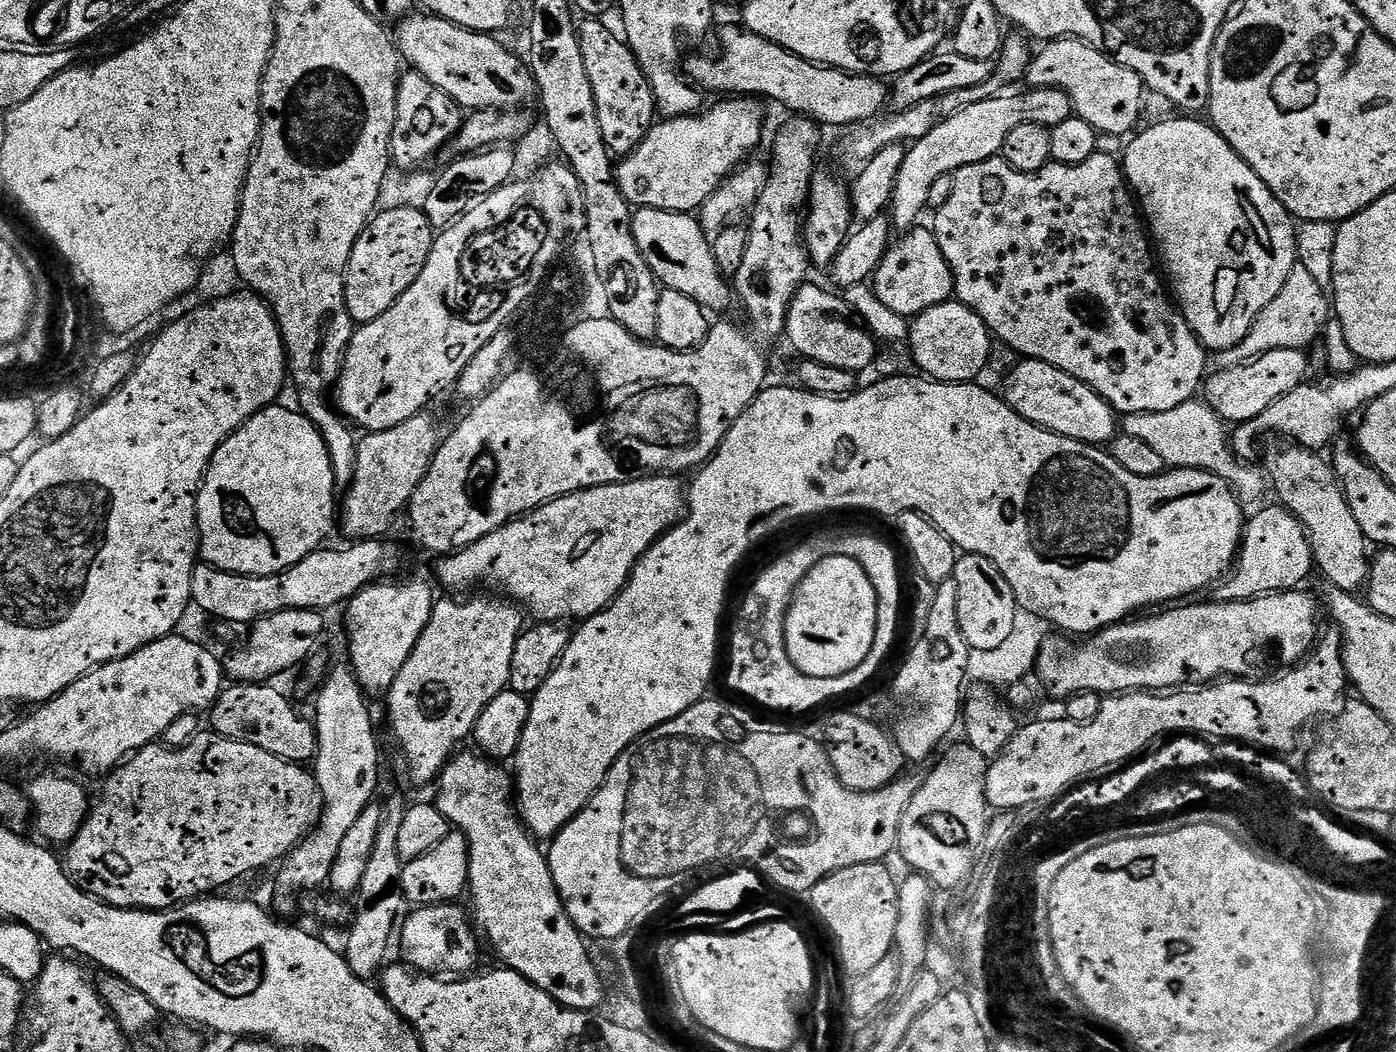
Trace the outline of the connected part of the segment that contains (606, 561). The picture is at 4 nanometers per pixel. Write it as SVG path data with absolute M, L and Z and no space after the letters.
M644 474L625 484L603 484L572 492L540 505L523 518L508 521L470 546L445 555L436 572L446 587L456 591L453 593L467 593L464 591L475 584L496 583L505 597L521 605L528 604L527 611L532 611L537 621L583 622L589 616L604 611L616 599L616 595L628 585L628 577L646 550L680 523L686 512L686 488L676 480L679 479L672 474Z

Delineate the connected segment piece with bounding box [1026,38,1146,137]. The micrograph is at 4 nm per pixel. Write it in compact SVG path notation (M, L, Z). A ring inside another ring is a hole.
M1050 40L1041 48L1044 49L1033 55L1028 66L1026 84L1029 89L1061 88L1070 98L1073 113L1090 122L1097 133L1127 137L1133 131L1131 128L1140 120L1140 107L1146 97L1144 81L1134 70L1114 62L1084 40Z

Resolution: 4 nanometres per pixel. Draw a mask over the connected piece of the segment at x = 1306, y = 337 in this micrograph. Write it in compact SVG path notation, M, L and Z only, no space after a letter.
M1296 263L1290 270L1290 274L1286 278L1286 286L1282 286L1282 290L1278 290L1278 294L1274 298L1274 302L1270 302L1270 306L1266 306L1266 310L1262 310L1262 314L1258 314L1258 318L1254 318L1254 326L1250 326L1250 330L1246 334L1246 338L1242 338L1242 342L1238 342L1238 346L1230 346L1221 352L1213 352L1210 356L1210 364L1215 371L1230 370L1234 366L1242 366L1249 364L1252 360L1257 360L1262 354L1270 354L1270 350L1308 350L1313 347L1312 343L1317 343L1325 329L1325 325L1330 319L1330 296L1322 286L1318 286L1317 280L1306 270L1306 266Z

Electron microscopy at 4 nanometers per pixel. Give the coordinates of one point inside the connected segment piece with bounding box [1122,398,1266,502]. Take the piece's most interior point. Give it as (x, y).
(1191, 436)

